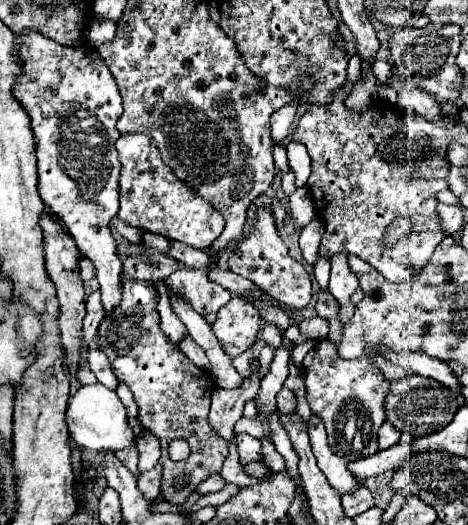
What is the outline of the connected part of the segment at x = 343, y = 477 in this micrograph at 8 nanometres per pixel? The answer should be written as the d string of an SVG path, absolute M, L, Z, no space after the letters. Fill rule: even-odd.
M314 415L308 421L308 435L310 435L310 443L312 443L312 453L318 459L318 467L326 475L332 489L340 497L346 493L358 491L358 487L362 483L358 479L354 479L354 475L350 475L348 461L330 451L328 441L326 441L326 429L324 429L322 421Z

